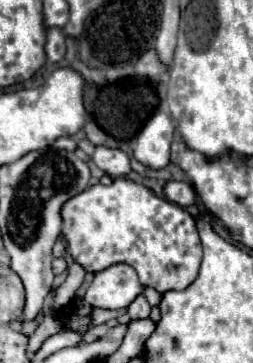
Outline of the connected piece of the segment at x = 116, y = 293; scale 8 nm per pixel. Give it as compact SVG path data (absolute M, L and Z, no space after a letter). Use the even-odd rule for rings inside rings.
M118 263L94 275L86 291L86 301L100 309L126 309L138 295L144 293L142 283L132 267Z

